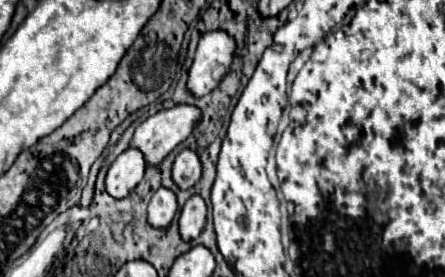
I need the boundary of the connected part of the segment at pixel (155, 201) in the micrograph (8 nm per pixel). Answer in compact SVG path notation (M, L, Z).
M161 187L153 193L151 201L149 201L149 207L147 207L147 217L149 217L149 223L153 227L167 227L171 223L171 219L175 217L177 213L177 199L175 199L175 193L167 187Z

